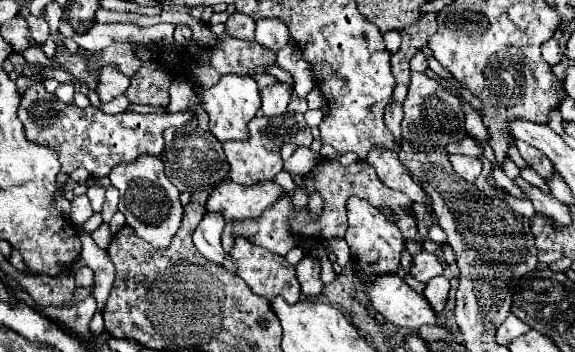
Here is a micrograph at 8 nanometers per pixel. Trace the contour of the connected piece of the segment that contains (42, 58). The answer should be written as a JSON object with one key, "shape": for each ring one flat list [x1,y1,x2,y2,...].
{"shape":[[34,47,32,51,26,51,26,53,22,53,24,57,26,57,26,61,30,61,30,63,40,63,40,65,44,65,44,67,56,67,56,63,54,61,50,61,44,53,42,53,42,49,38,49,38,47]]}

